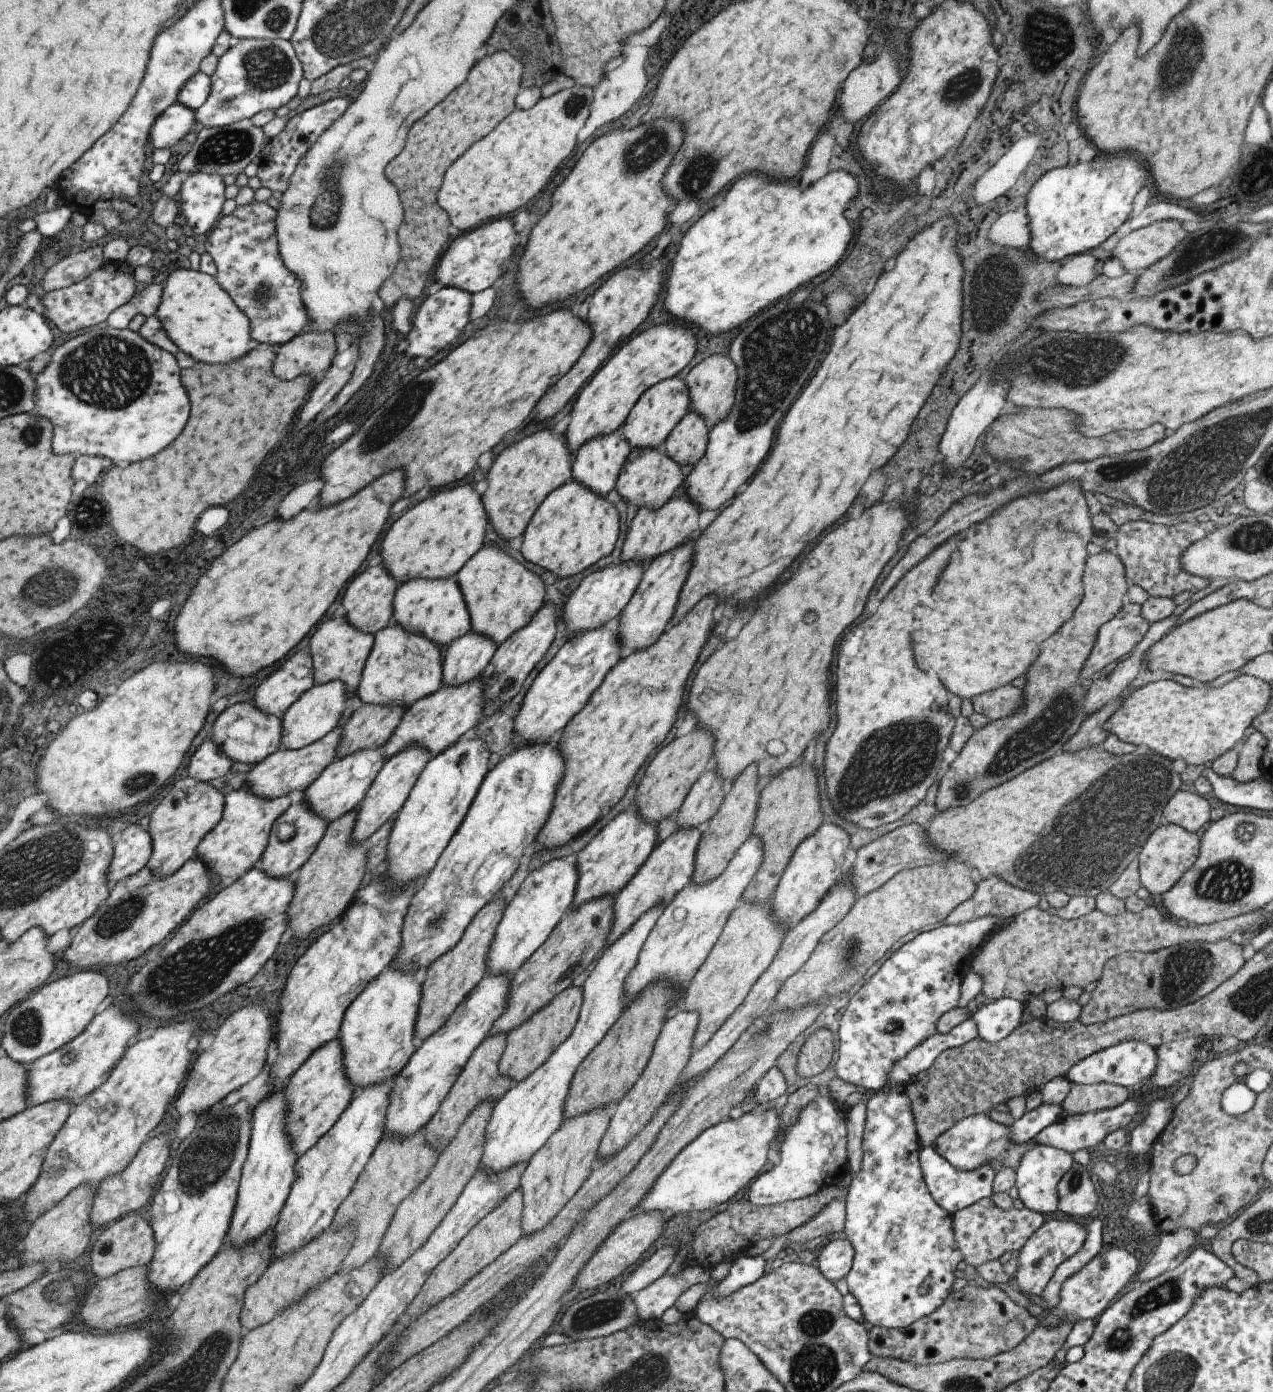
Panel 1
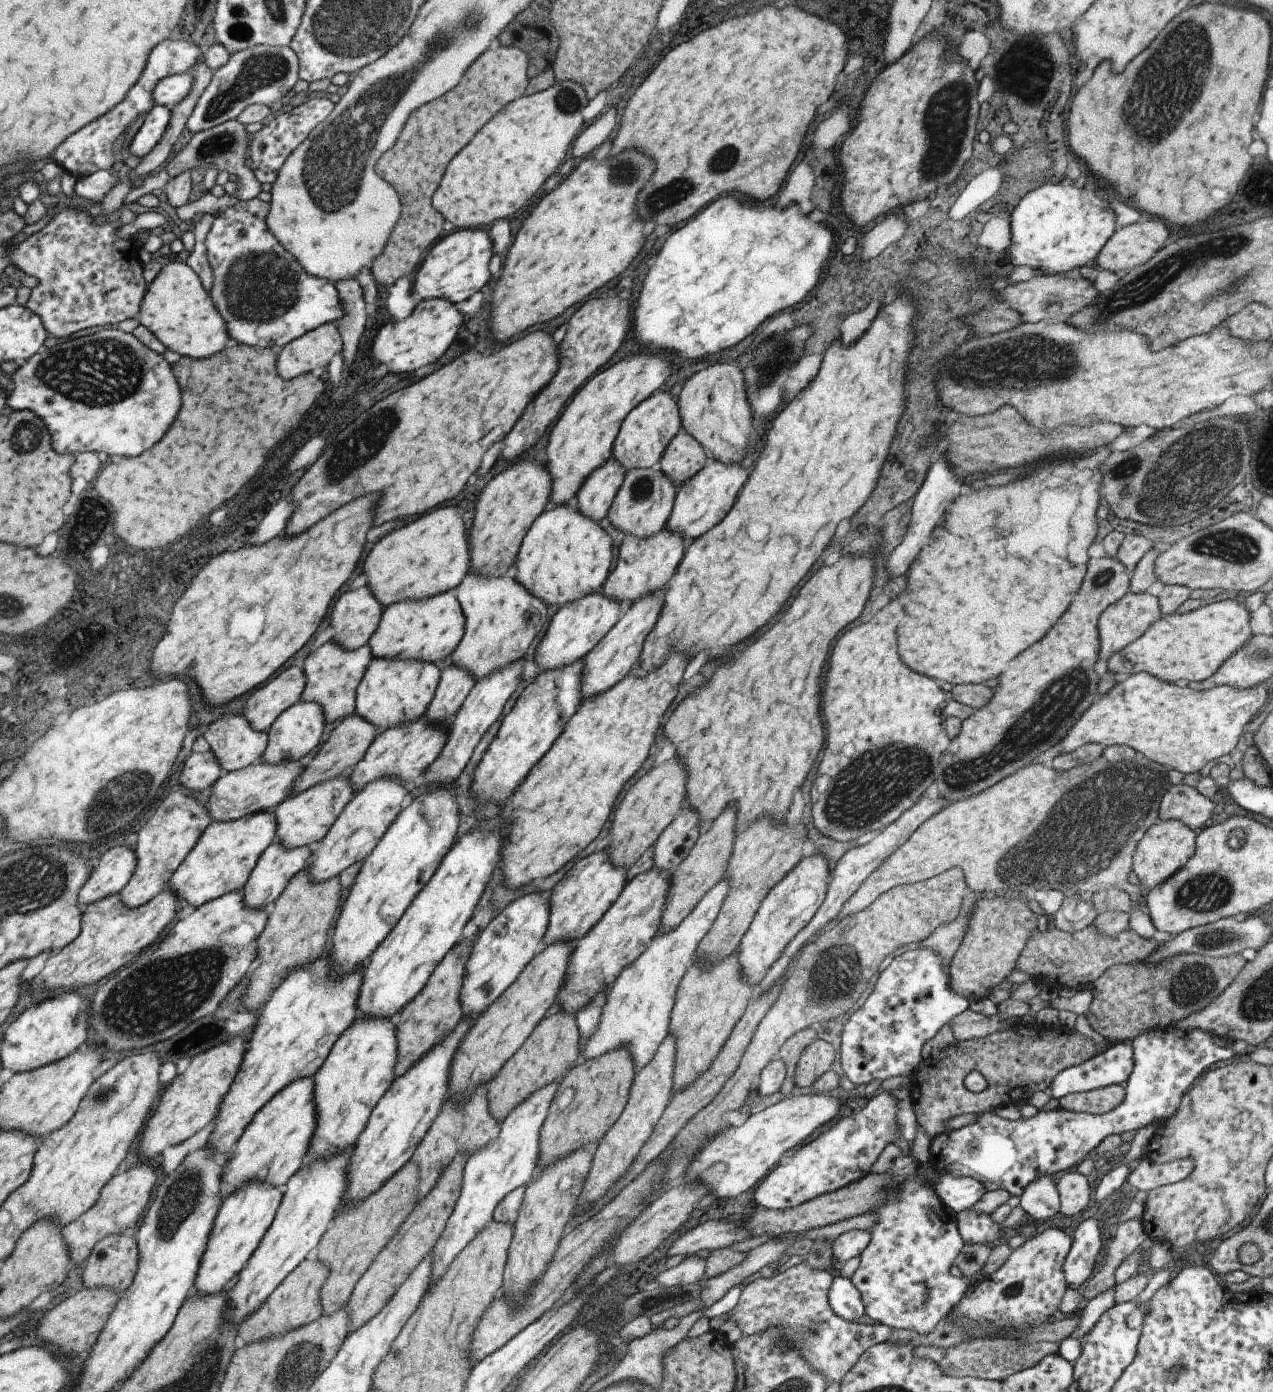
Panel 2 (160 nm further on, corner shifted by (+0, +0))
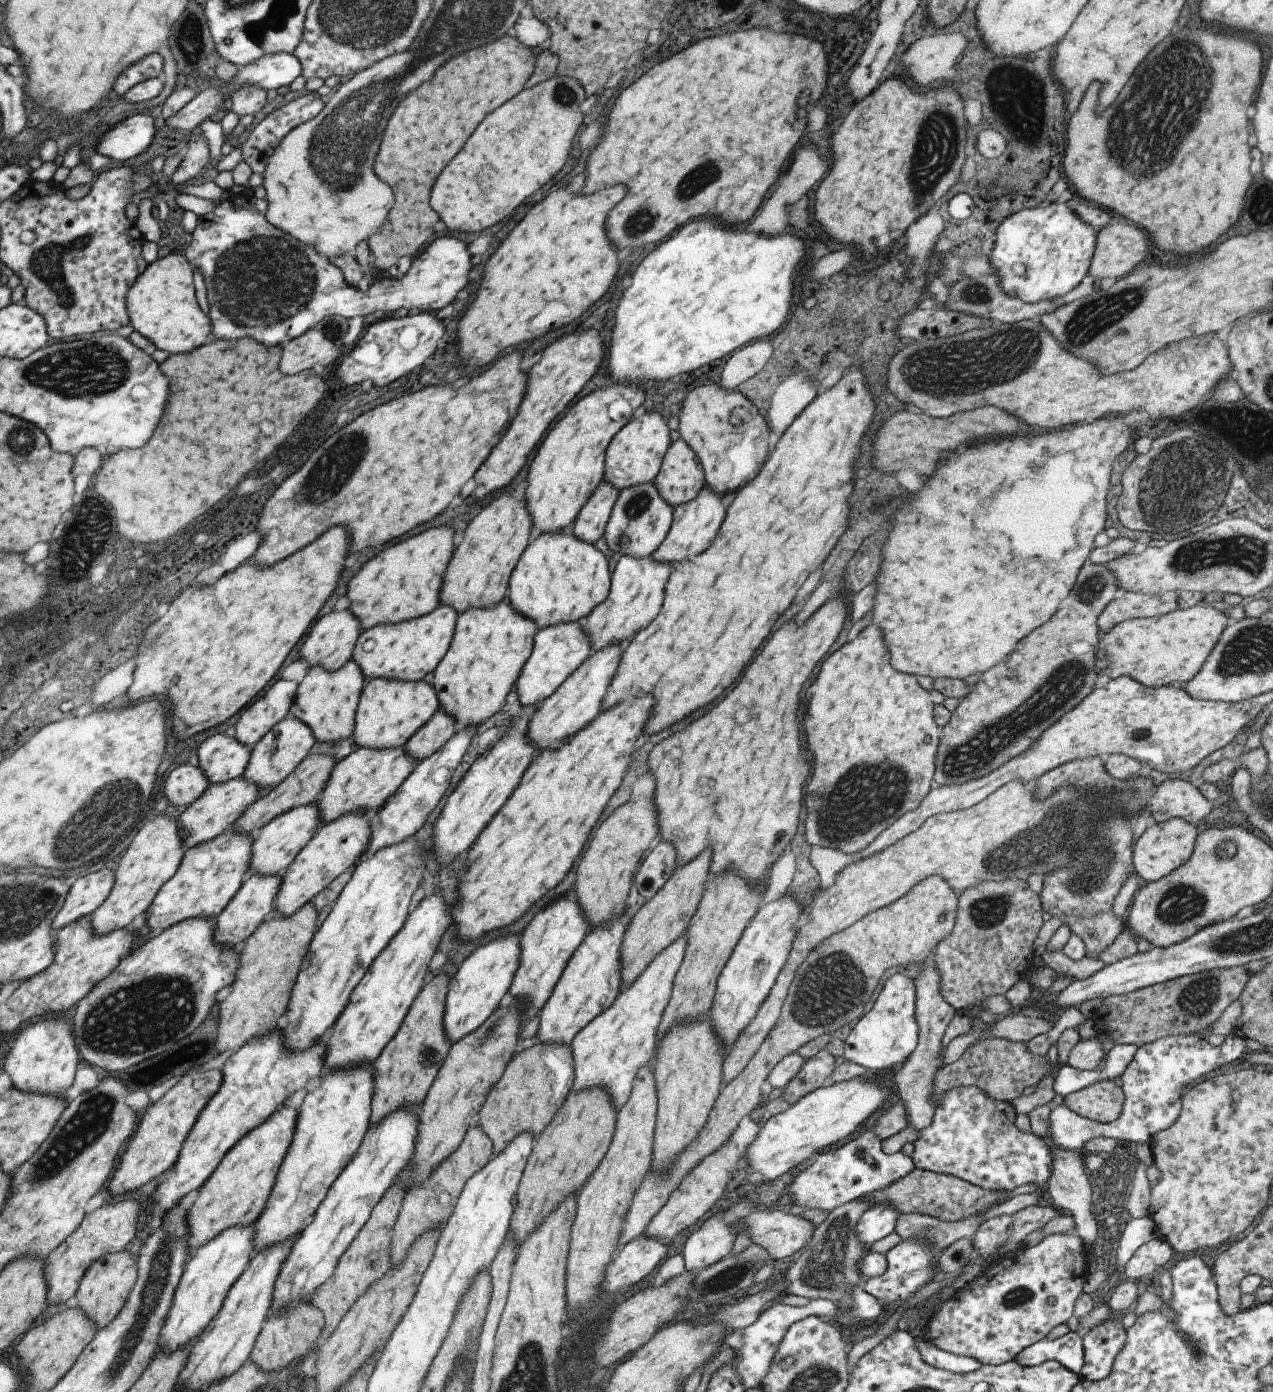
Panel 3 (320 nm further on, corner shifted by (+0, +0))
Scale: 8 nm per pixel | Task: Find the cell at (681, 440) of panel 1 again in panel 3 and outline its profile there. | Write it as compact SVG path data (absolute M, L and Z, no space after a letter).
M682 440L668 446L653 483L671 508L689 502L705 486L698 458Z

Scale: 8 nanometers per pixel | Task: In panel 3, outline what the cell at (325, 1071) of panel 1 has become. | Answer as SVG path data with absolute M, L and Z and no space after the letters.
M282 1106L270 1119L250 1131L223 1158L216 1172L192 1197L191 1210L188 1212L188 1226L191 1227L189 1251L194 1254L227 1229L249 1227L256 1223L275 1189L281 1165L296 1134L297 1121L299 1111Z

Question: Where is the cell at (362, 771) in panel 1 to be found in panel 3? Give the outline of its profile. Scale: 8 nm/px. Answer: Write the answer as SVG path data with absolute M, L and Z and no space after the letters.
M314 802L311 805L294 808L272 820L255 838L255 845L252 848L252 865L248 875L257 874L264 877L283 875L289 865L296 860L297 855L309 844L315 830L321 824L325 823L320 820L320 811L316 810Z

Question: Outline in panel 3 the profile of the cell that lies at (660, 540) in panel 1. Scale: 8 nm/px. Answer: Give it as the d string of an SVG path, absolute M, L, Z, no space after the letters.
M623 555L610 573L608 595L582 620L582 631L588 638L591 652L610 645L627 644L632 636L653 620L663 598L664 584L670 573L668 564L656 563L650 556L634 559Z

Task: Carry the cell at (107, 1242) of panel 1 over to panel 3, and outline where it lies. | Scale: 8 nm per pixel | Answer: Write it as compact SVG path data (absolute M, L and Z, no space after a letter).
M119 1251L108 1254L105 1258L91 1265L87 1274L83 1277L80 1289L76 1292L76 1300L84 1313L94 1323L98 1332L109 1326L124 1309L138 1279L138 1258L131 1256L127 1251Z

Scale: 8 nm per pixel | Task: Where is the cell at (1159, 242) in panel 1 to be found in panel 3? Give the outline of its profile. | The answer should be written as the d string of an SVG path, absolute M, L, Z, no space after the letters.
M1115 219L1102 226L1096 232L1094 251L1088 268L1088 274L1092 276L1095 283L1103 277L1114 277L1117 280L1139 267L1147 250L1151 250L1149 248L1151 244L1147 244L1145 236L1147 234L1141 228L1120 219Z

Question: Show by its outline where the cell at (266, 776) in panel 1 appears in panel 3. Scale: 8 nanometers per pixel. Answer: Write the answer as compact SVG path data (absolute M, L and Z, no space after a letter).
M243 777L211 785L199 800L189 805L178 817L180 826L184 828L184 839L188 848L212 841L235 826L235 822L239 820L240 816L257 802L260 789L256 784L250 783Z

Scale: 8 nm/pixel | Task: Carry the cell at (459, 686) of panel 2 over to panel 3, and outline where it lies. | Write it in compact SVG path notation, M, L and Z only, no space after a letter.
M440 707L433 716L418 728L418 731L404 744L404 753L415 763L424 761L436 753L457 731L453 717Z

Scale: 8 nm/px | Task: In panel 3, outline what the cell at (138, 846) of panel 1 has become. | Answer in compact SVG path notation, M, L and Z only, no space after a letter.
M105 868L73 880L63 908L52 926L54 930L59 932L68 924L91 915L104 904L115 884L116 870Z

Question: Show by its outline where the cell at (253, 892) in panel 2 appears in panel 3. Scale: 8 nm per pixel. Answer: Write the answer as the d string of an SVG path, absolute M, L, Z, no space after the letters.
M253 874L248 876L240 888L239 892L233 897L229 906L222 912L217 919L216 944L223 947L235 947L241 950L245 941L252 937L256 930L267 920L274 908L277 893L280 893L280 886L283 885L283 876L276 875L269 877Z

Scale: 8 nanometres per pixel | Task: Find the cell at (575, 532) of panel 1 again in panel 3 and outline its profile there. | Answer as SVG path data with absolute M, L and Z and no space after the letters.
M575 535L533 536L511 571L506 597L508 605L535 623L537 630L559 623L582 621L594 606L605 600L610 572L604 554Z

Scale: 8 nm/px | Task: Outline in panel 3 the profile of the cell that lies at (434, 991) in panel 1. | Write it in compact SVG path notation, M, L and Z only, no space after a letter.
M451 972L428 978L416 994L393 1038L383 1047L372 1062L372 1100L369 1127L374 1127L402 1105L417 1107L424 1099L439 1067L445 1060L451 1042L444 1035L442 1016L444 998Z

